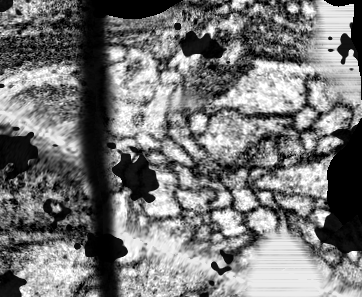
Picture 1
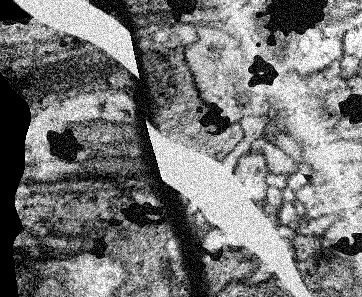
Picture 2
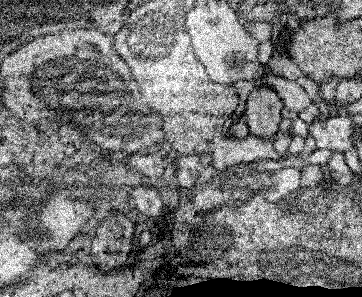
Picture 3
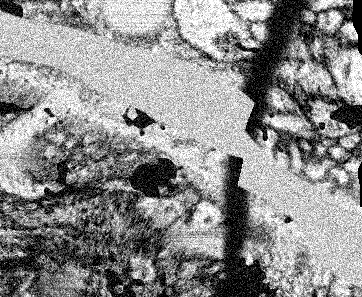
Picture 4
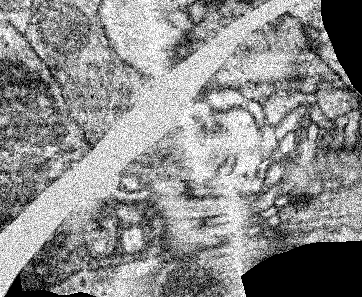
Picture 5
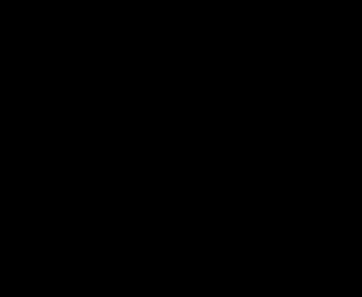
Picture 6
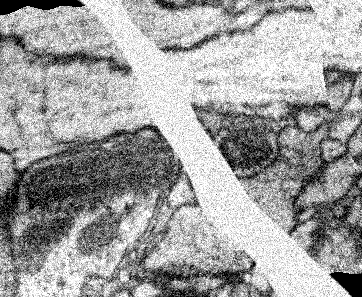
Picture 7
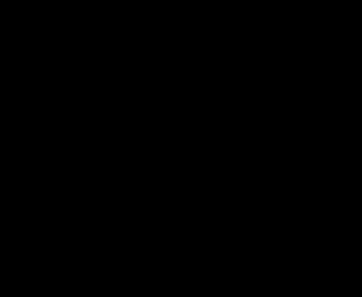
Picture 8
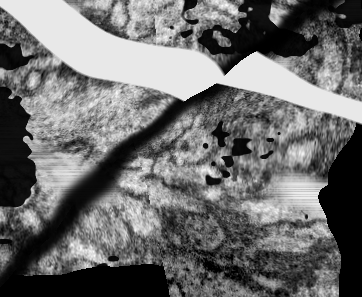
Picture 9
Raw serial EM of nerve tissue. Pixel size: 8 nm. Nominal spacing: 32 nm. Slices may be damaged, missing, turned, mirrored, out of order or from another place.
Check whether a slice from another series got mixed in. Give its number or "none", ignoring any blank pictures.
7

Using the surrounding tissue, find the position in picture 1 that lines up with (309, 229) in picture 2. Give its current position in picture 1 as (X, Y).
(220, 245)

